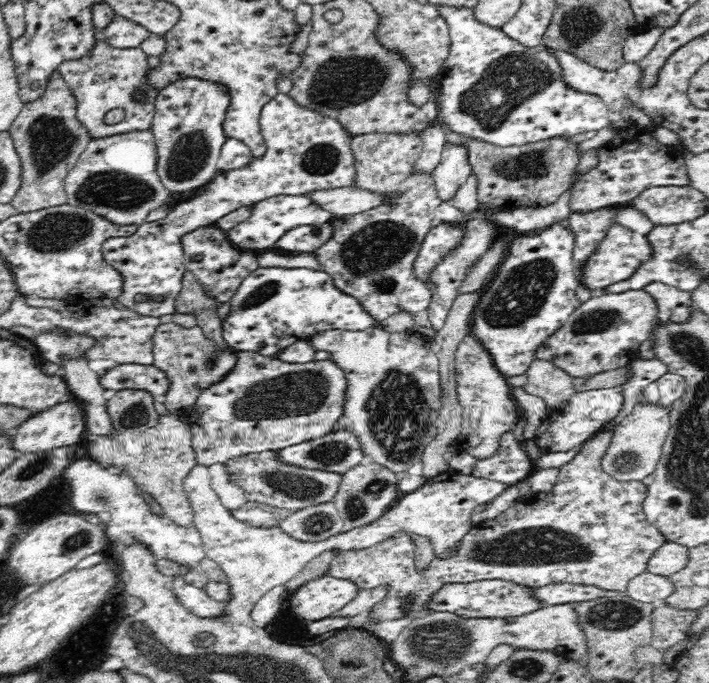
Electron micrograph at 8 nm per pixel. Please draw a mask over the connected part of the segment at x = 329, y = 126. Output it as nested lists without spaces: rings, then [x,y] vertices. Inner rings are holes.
[[[279,93],[262,108],[258,125],[266,143],[266,154],[262,158],[252,158],[252,162],[242,168],[219,172],[206,184],[202,194],[176,204],[166,218],[144,222],[132,236],[109,238],[102,244],[104,261],[122,275],[124,286],[117,300],[124,308],[158,318],[176,312],[175,300],[187,271],[182,238],[192,230],[213,226],[222,216],[271,196],[300,196],[318,190],[354,187],[356,165],[350,147],[353,137],[334,117],[298,105],[290,95]],[[138,294],[162,296],[162,300],[150,298],[137,302]]]

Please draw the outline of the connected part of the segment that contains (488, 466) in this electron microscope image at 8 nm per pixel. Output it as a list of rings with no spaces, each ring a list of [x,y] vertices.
[[[506,432],[500,439],[500,446],[494,456],[476,459],[472,476],[500,482],[509,487],[523,485],[533,471],[533,460],[518,444],[511,432]]]

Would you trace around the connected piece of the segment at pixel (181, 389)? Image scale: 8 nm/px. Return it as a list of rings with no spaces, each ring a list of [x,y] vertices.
[[[174,322],[159,324],[154,333],[153,365],[160,368],[168,378],[166,409],[180,418],[192,411],[197,404],[200,391],[223,380],[237,364],[237,352],[231,346],[220,349],[209,340],[203,330],[195,326],[184,328]]]

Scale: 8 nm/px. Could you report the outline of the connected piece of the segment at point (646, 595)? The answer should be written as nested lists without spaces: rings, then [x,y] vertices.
[[[647,570],[628,583],[626,593],[638,602],[652,603],[665,600],[674,592],[674,583],[668,577],[652,574]]]

